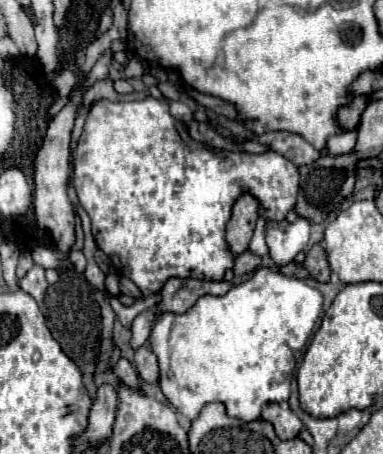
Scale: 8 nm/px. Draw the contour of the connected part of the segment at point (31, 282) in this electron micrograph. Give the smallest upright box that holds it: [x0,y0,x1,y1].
[18,265,48,303]

